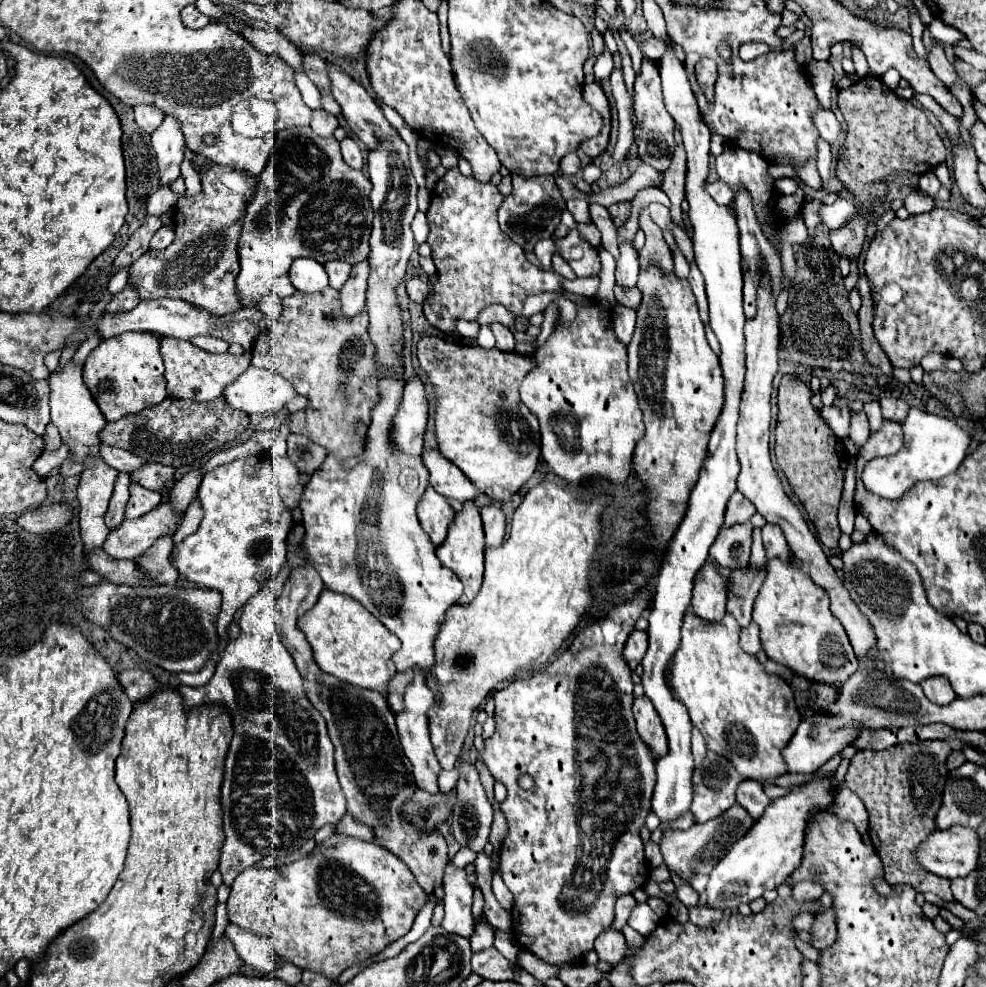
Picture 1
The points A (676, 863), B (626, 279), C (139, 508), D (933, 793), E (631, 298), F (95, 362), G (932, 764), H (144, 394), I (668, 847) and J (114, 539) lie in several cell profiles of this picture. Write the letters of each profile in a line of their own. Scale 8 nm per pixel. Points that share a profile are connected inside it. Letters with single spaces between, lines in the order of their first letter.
A I
B
C
D G
E
F H
J

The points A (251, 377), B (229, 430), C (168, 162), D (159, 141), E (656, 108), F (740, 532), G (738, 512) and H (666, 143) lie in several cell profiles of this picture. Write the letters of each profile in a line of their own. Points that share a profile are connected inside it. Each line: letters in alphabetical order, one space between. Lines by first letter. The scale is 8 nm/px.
A
B
C D
E H
F
G

